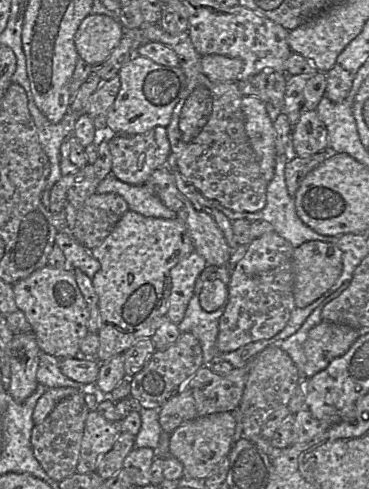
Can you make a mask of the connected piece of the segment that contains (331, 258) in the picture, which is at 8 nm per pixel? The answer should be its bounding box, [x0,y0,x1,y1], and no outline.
[294,240,343,308]

